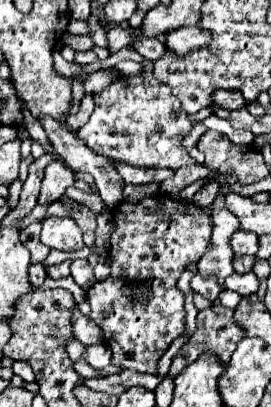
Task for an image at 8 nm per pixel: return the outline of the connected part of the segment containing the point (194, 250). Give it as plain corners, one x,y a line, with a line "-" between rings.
145,197
137,203
121,201
121,211
115,211
113,223
115,229
109,242
111,277
95,283
95,309
91,309
91,319
103,329
105,343
113,351
113,365
121,369
133,369
139,373
157,375
157,363
169,345
183,335
185,331
185,309
183,293
177,289
177,279
183,273
183,267
197,263
209,247
211,241
211,211
197,207
195,203
185,203
171,199
169,209
161,209
159,201

